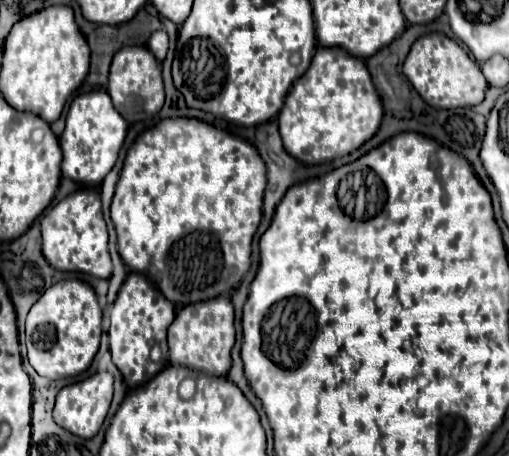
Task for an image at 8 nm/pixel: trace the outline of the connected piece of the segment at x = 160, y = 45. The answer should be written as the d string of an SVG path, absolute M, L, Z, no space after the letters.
M157 30L151 34L151 40L147 42L147 48L155 54L155 58L161 62L167 54L167 48L169 48L169 40L167 40L167 34L163 30Z

